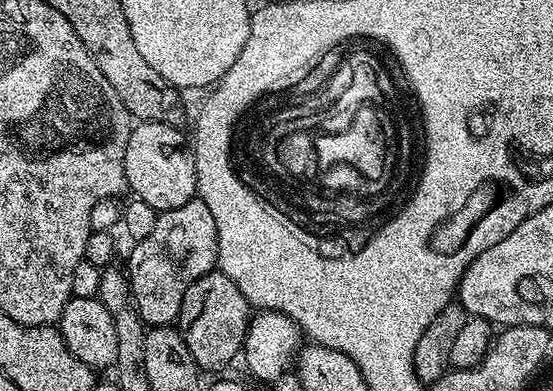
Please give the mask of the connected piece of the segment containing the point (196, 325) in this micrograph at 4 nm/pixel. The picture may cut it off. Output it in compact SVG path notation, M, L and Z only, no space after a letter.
M216 269L205 273L205 277L197 277L197 281L185 289L177 330L183 334L185 345L189 345L193 361L197 361L204 372L219 371L229 366L235 358L240 358L252 318L253 308L245 293L241 293L241 289L237 289L237 285L233 285L223 271Z

